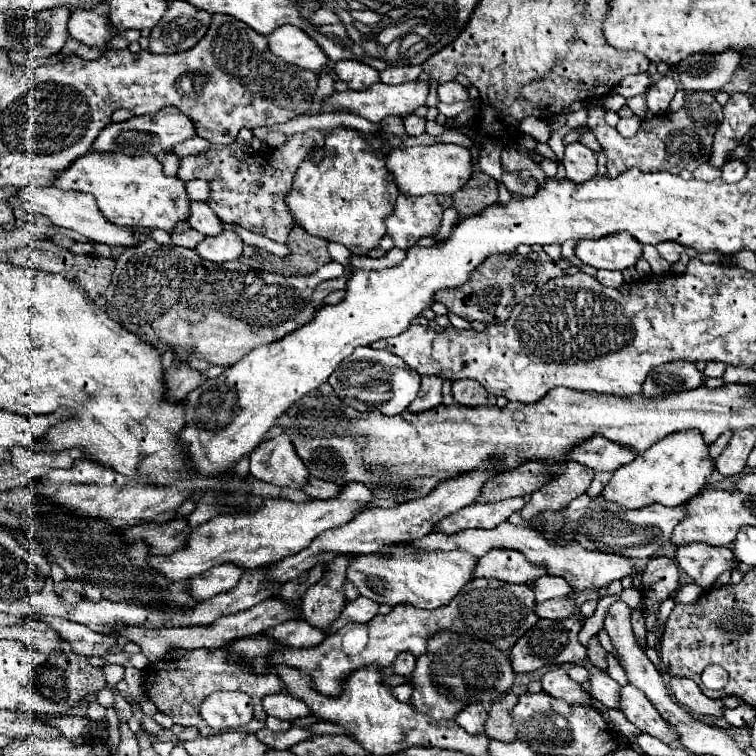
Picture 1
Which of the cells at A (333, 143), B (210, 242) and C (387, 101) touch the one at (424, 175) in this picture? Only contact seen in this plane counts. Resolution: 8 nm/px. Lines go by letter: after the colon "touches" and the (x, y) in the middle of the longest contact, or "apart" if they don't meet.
A: touches (391, 173)
B: apart
C: apart

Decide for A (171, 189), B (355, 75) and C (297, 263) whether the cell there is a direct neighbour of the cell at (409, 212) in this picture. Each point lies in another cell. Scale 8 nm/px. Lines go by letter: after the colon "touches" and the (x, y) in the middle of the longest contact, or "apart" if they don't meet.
A: apart
B: apart
C: apart

